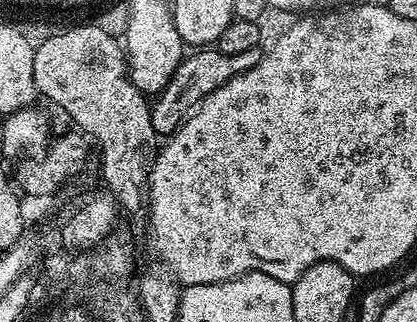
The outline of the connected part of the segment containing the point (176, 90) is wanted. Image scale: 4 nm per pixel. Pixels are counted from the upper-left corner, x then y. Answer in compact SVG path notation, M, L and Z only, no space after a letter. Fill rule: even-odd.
M259 47L245 49L242 53L221 53L217 49L195 49L184 54L183 60L177 65L169 85L160 91L154 102L151 103L153 129L160 137L169 137L179 128L187 116L202 103L209 93L221 89L233 77L253 69L257 61L261 61L263 51Z

